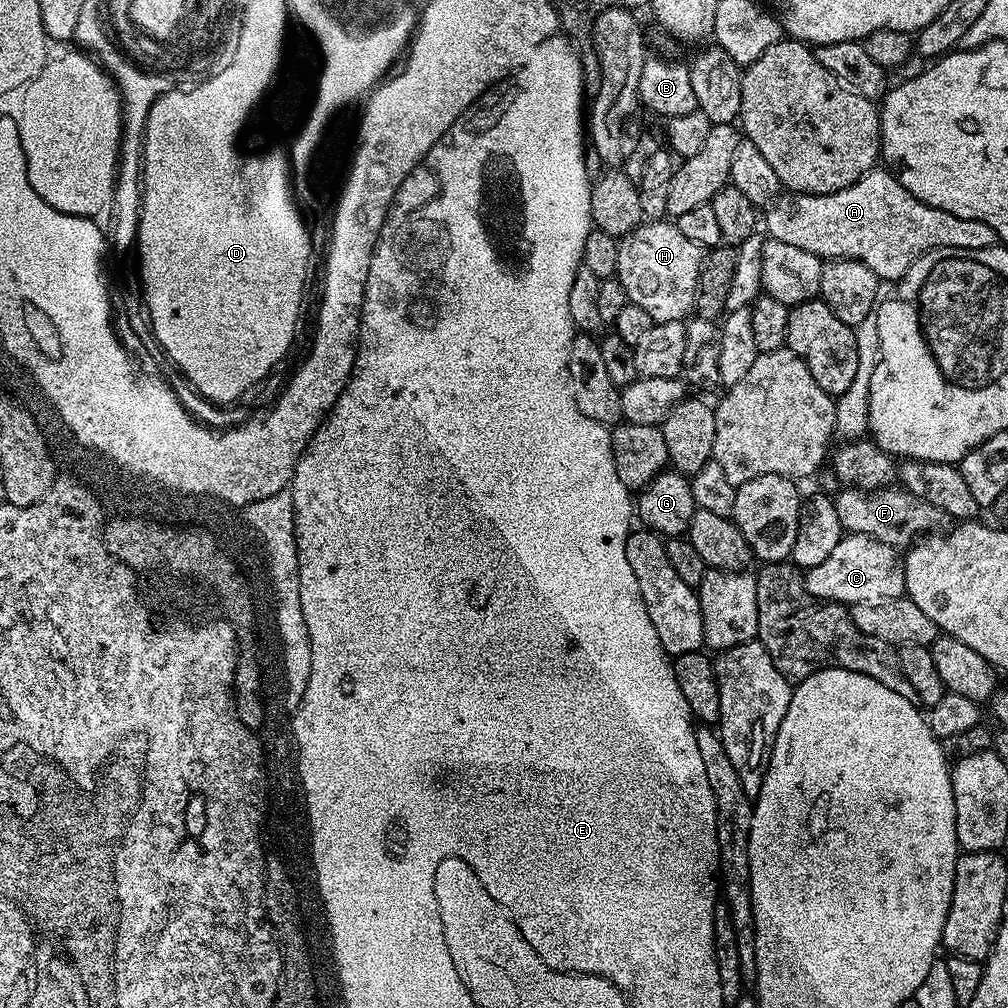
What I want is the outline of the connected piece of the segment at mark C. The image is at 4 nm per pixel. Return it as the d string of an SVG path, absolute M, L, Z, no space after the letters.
M857 532L841 535L838 546L818 566L803 573L804 591L820 602L835 602L845 606L856 603L878 603L880 600L902 596L896 588L896 571L902 567L897 549L886 542L878 542Z

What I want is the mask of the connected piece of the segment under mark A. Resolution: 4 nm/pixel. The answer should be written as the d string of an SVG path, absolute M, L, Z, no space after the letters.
M887 170L868 172L862 178L858 178L858 182L830 194L815 196L801 192L788 192L777 195L763 209L762 228L765 228L763 231L771 239L786 242L786 246L798 246L798 250L806 250L824 260L862 262L866 266L870 266L870 270L874 270L874 274L884 282L899 281L918 257L935 248L982 250L993 247L997 243L994 230L990 226L986 226L986 222L958 218L958 214L950 214L946 210L935 208L914 198L914 194L910 194L910 190L906 190L906 186L898 183L895 176Z

